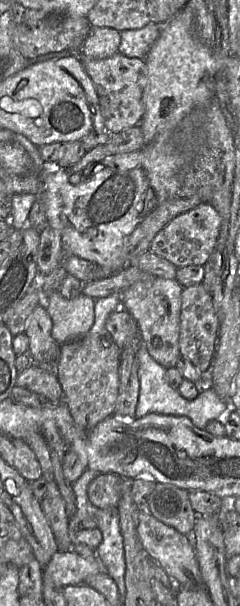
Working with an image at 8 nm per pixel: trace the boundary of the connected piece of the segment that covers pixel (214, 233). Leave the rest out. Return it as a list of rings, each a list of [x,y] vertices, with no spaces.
[[[201,203],[172,219],[153,238],[150,250],[177,268],[188,265],[204,266],[211,256],[219,235],[222,220],[209,203]]]

